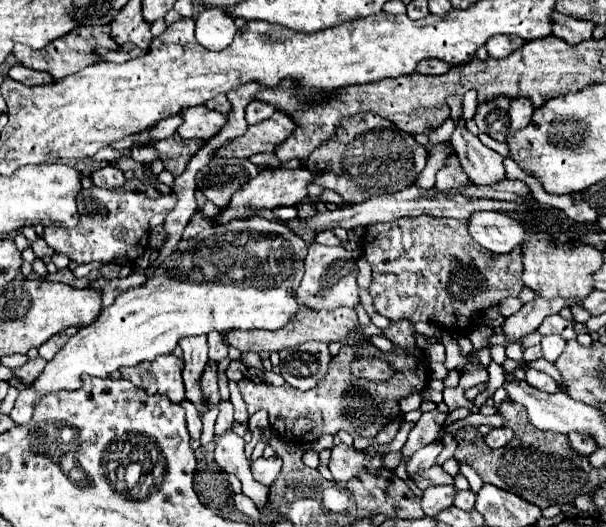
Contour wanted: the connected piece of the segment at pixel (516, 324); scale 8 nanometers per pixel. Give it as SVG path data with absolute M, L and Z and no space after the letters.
M536 296L536 300L524 304L516 314L506 318L504 334L510 342L514 342L516 338L522 338L522 336L538 330L538 326L544 322L546 316L558 314L562 308L566 308L570 304L574 304L574 300L564 300L564 298L546 300L542 296Z

